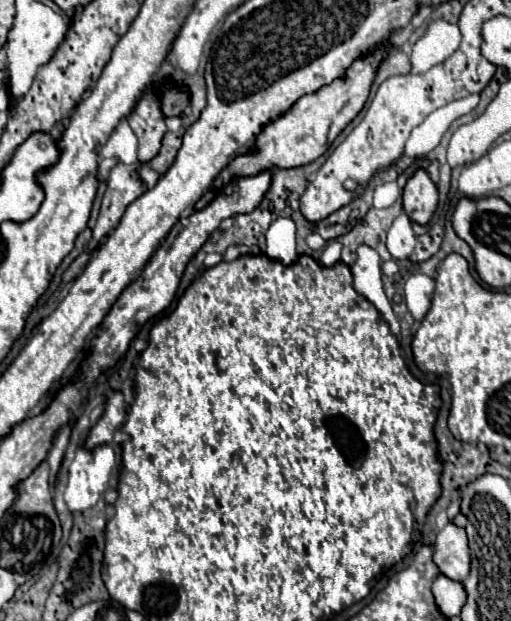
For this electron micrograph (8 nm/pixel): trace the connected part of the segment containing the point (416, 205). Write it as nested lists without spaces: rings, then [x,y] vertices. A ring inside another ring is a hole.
[[[416,169],[404,187],[404,211],[414,223],[426,225],[438,205],[438,189],[426,169]]]

